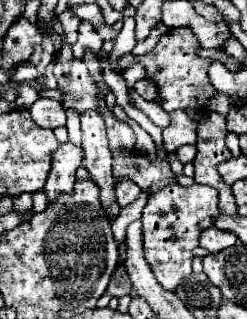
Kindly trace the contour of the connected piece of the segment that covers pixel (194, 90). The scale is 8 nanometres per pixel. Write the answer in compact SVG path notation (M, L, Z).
M175 27L161 35L159 43L155 45L155 49L149 55L125 53L119 57L117 63L123 71L129 67L129 63L141 63L147 71L147 77L151 77L153 83L157 85L161 101L163 103L167 101L167 113L175 111L175 109L209 111L209 101L217 95L215 87L211 85L211 81L207 77L207 71L209 71L213 59L199 57L199 49L201 49L199 39L191 31L191 27Z

